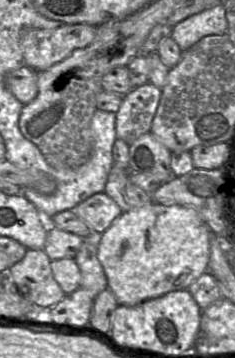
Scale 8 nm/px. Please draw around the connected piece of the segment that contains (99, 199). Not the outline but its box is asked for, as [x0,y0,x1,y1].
[73,192,123,236]

